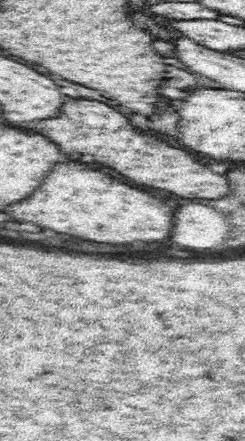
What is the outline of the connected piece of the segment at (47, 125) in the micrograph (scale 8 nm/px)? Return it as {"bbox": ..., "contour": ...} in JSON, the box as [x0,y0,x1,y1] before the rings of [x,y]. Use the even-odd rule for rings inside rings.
{"bbox":[21,99,229,199],"contour":[[[65,99],[65,105],[57,117],[21,127],[49,137],[55,145],[59,145],[61,153],[77,151],[79,155],[91,155],[95,163],[115,169],[135,185],[163,189],[183,199],[217,199],[229,193],[229,185],[223,175],[217,175],[209,171],[209,167],[199,165],[187,151],[169,147],[157,137],[141,135],[133,129],[127,117],[99,101]]]}

